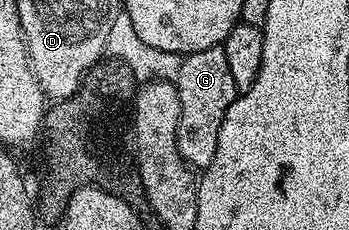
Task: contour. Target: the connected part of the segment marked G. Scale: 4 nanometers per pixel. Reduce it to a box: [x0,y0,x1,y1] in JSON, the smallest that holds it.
[174,46,237,168]

